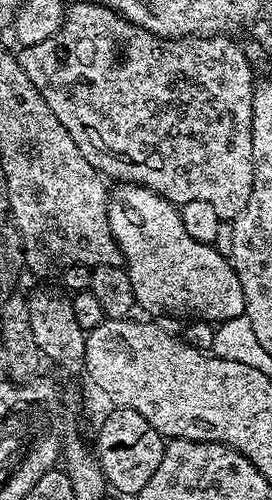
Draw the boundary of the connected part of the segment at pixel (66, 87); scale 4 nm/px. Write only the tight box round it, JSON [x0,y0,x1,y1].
[18,25,254,223]

